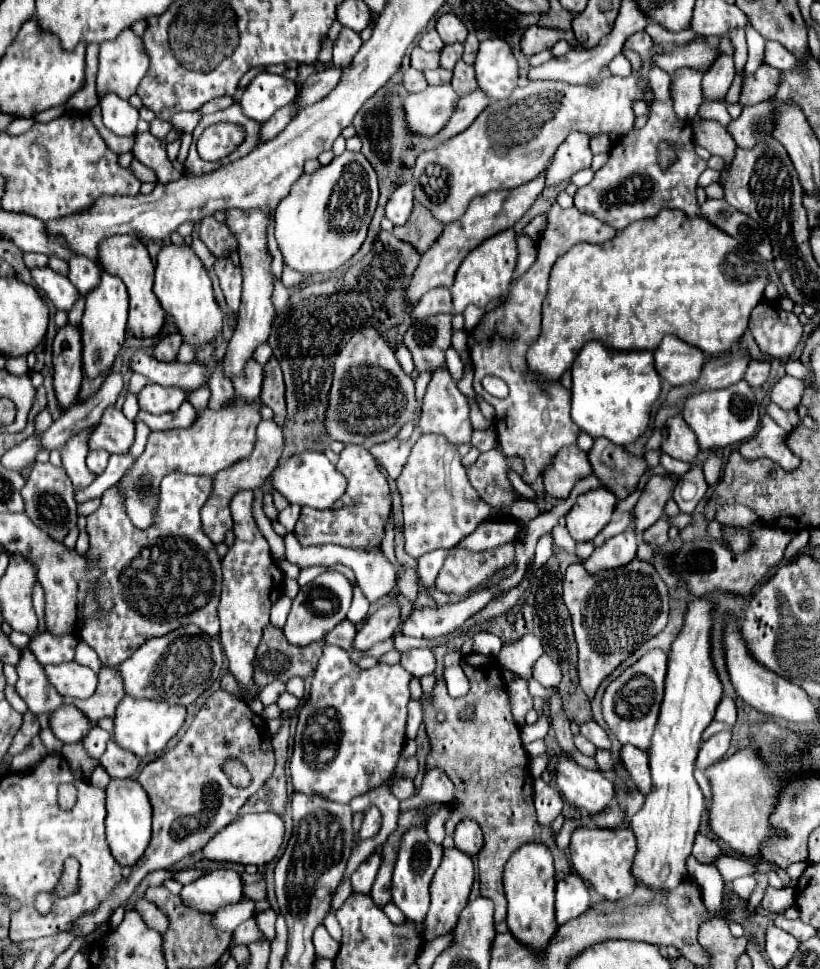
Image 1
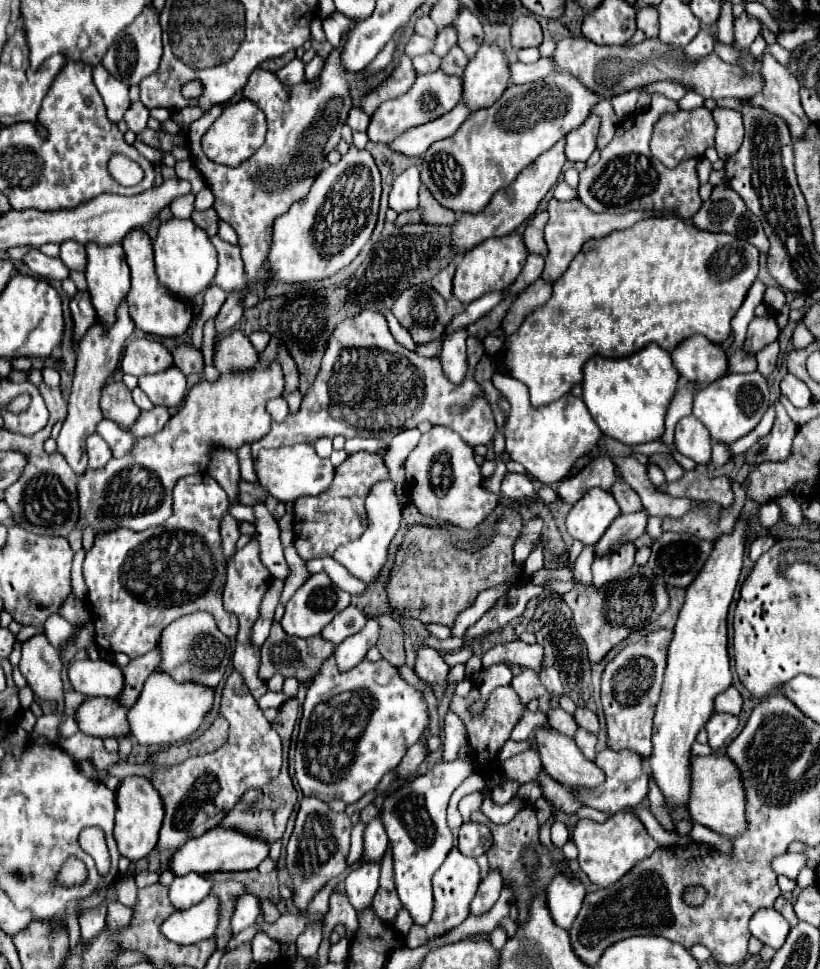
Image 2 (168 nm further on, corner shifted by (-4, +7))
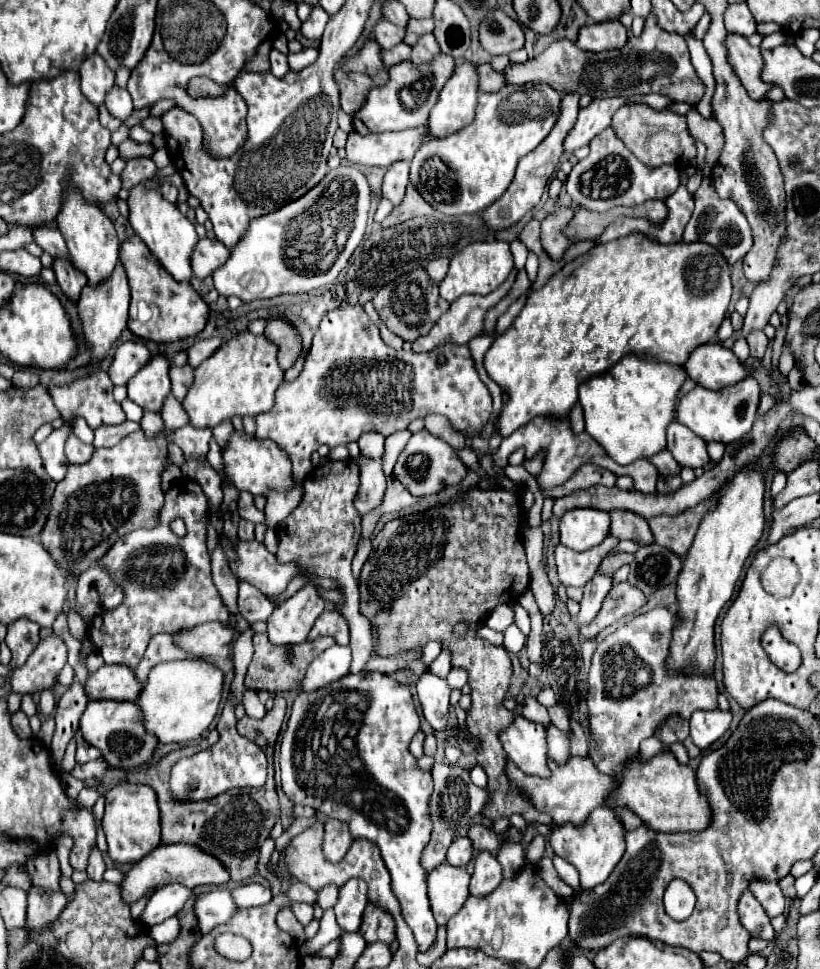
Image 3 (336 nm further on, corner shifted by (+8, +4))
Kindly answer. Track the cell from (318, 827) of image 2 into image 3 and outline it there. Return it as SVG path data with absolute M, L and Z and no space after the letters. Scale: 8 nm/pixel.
M328 820L324 828L324 840L322 840L324 858L330 862L340 862L340 858L348 852L350 844L352 844L352 834L346 822Z

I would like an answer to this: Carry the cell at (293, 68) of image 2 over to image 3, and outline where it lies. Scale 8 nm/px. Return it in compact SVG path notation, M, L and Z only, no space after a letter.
M272 50L272 52L270 52L270 64L272 64L272 70L270 70L270 72L272 72L276 78L284 78L286 72L290 70L286 56L280 54L278 50Z

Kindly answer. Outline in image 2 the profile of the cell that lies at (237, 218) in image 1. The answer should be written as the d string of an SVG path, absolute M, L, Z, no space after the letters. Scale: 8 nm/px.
M342 35L338 47L328 55L318 79L302 81L298 85L286 87L274 73L256 67L244 87L244 97L252 99L264 113L268 121L268 135L264 145L242 165L222 167L210 161L202 147L200 139L206 129L218 117L218 107L214 105L210 113L204 113L188 129L188 147L196 169L202 173L206 185L214 193L214 209L220 219L224 219L236 233L238 245L242 249L242 259L248 279L258 279L258 275L270 275L264 269L266 249L270 247L270 231L274 217L286 213L296 199L308 195L314 179L326 165L326 155L336 149L340 141L340 129L346 123L348 111L352 109L352 93L348 83L348 71L342 65L342 51L348 41L348 35Z

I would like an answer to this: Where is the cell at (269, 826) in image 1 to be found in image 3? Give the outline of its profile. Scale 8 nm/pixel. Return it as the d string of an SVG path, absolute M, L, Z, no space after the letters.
M160 844L146 858L142 858L130 868L130 872L126 874L126 880L122 882L122 898L128 904L132 904L144 894L150 894L172 882L180 882L188 888L194 888L200 884L226 884L230 882L230 872L226 872L222 862L218 862L216 858L210 858L206 852L200 852L198 846Z

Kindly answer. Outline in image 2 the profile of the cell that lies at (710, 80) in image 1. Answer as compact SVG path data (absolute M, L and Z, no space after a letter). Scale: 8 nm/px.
M746 11L734 21L734 37L736 37L736 49L748 49L752 41L760 35L762 21L748 15Z

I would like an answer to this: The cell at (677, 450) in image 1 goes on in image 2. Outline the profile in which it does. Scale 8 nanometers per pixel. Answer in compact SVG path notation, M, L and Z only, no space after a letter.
M694 415L678 421L674 445L684 457L694 459L698 465L710 463L712 439L706 427L698 419L694 419Z

